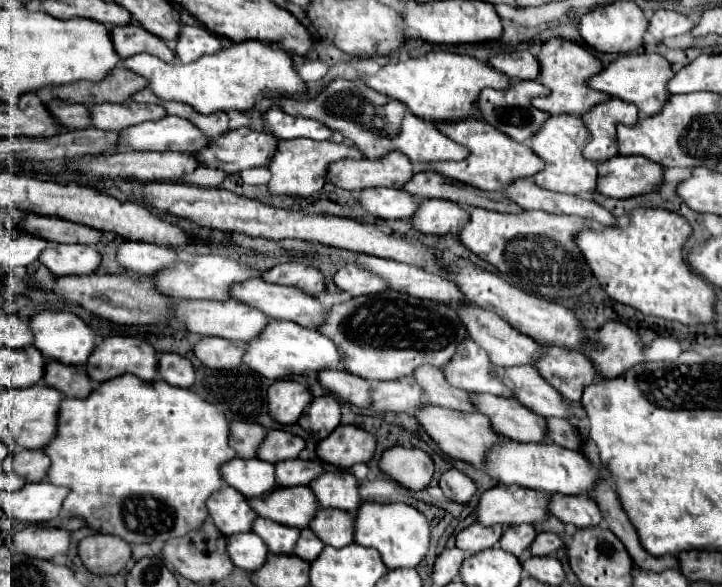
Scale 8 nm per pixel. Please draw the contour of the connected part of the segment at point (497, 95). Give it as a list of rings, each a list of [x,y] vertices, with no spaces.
[[[511,79],[509,87],[503,89],[503,91],[483,89],[483,91],[479,93],[477,101],[475,101],[475,109],[477,109],[479,117],[481,117],[485,123],[493,125],[497,131],[509,135],[511,139],[523,143],[523,141],[531,139],[531,135],[537,133],[537,131],[541,129],[543,121],[549,117],[547,113],[543,113],[543,111],[539,111],[539,109],[535,109],[535,107],[531,105],[531,99],[533,99],[533,97],[541,97],[541,95],[547,95],[547,93],[549,93],[549,89],[545,89],[545,87],[543,87],[541,83],[537,83],[537,81],[515,81],[515,79]]]

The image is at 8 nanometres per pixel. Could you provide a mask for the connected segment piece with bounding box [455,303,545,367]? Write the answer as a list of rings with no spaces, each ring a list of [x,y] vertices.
[[[461,303],[459,307],[455,307],[463,325],[467,327],[469,331],[469,337],[481,345],[489,355],[491,355],[491,361],[499,367],[517,367],[517,365],[535,365],[543,355],[545,355],[545,347],[543,345],[537,345],[529,335],[513,329],[507,321],[503,321],[501,317],[497,317],[493,311],[487,311],[487,309],[481,309],[477,305],[467,305],[467,303]]]

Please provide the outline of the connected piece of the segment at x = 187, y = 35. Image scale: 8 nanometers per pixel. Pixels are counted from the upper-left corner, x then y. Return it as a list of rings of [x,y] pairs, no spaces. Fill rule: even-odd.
[[[181,25],[173,51],[181,63],[191,63],[201,55],[209,55],[221,49],[221,37],[207,31],[201,25]]]

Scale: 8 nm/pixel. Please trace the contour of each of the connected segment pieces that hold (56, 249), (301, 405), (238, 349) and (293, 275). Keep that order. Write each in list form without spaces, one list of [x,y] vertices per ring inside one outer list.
[[[51,245],[39,261],[57,277],[93,275],[101,265],[101,255],[89,245]]]
[[[275,381],[269,391],[269,415],[281,425],[297,423],[313,395],[305,383],[297,381]]]
[[[205,337],[195,345],[195,355],[203,365],[211,369],[231,371],[243,363],[245,345],[221,337]]]
[[[287,261],[287,263],[275,265],[269,271],[265,271],[263,279],[269,283],[293,285],[293,287],[299,287],[313,295],[321,295],[327,287],[323,273],[315,267],[301,263],[301,261]]]

